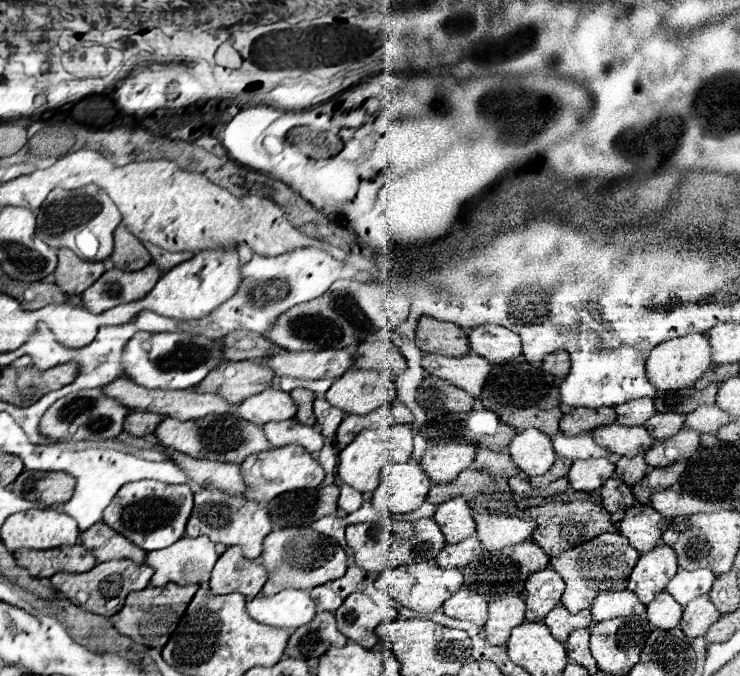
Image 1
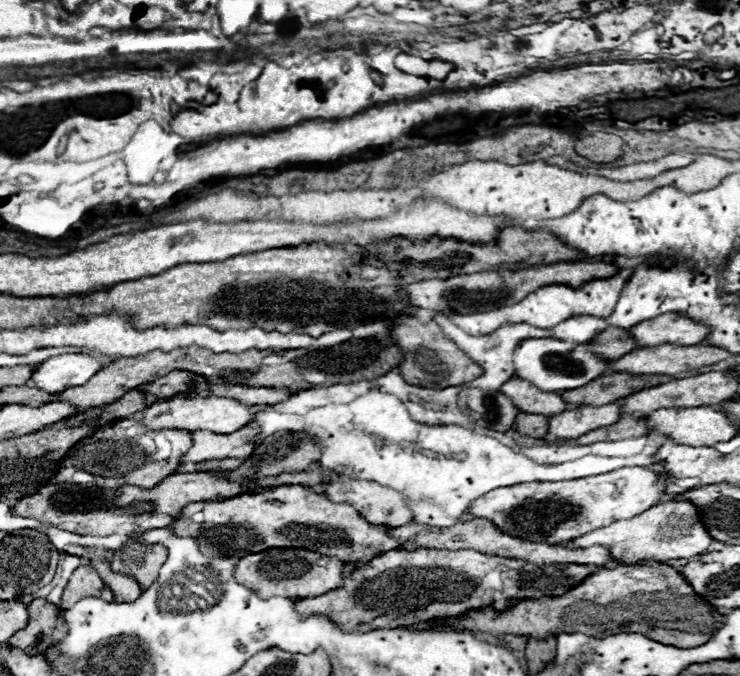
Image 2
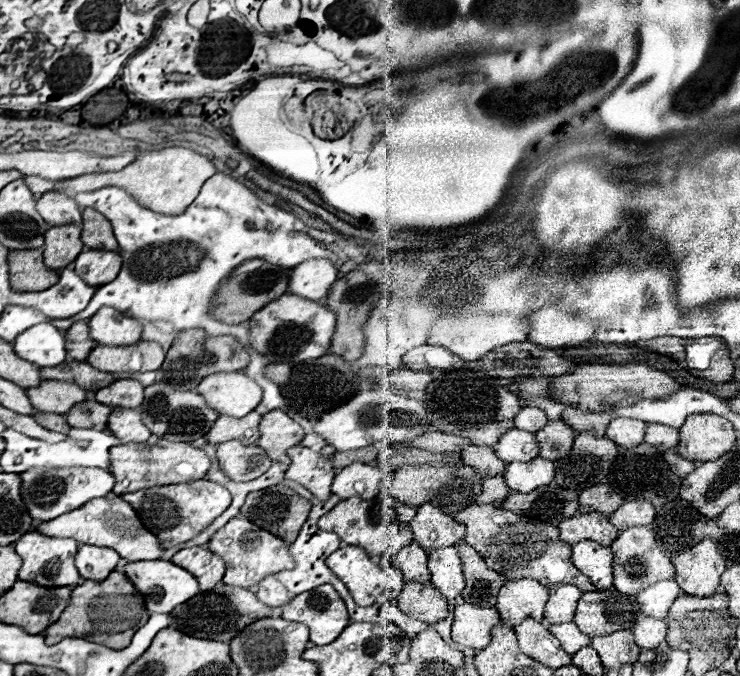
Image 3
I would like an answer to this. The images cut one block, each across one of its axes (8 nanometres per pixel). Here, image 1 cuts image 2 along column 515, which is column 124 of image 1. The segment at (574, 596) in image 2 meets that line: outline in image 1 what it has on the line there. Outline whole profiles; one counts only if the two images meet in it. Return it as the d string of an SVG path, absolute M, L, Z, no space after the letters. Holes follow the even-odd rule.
M166 584L164 588L146 588L140 592L130 592L124 608L114 614L114 626L120 634L130 636L134 642L144 644L148 648L162 648L168 642L168 634L172 634L188 608L188 602L194 598L198 586L178 586Z

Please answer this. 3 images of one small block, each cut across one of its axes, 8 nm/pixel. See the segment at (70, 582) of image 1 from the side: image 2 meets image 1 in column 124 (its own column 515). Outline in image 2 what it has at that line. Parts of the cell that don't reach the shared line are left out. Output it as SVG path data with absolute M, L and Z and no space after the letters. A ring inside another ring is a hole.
M392 550L370 562L344 564L344 584L336 590L328 590L322 596L298 598L294 606L300 616L322 614L342 630L364 633L374 628L396 628L428 622L434 618L458 616L472 608L494 604L502 610L506 600L514 598L540 598L560 596L580 584L592 570L584 564L550 564L534 566L524 560L508 560L496 556L484 556L474 550Z

